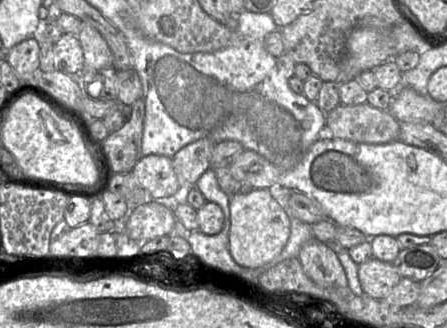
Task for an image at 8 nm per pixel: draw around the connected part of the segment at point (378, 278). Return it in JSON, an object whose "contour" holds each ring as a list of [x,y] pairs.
{"contour":[[[376,258],[359,265],[358,277],[363,292],[375,299],[385,299],[402,279],[392,263]]]}

